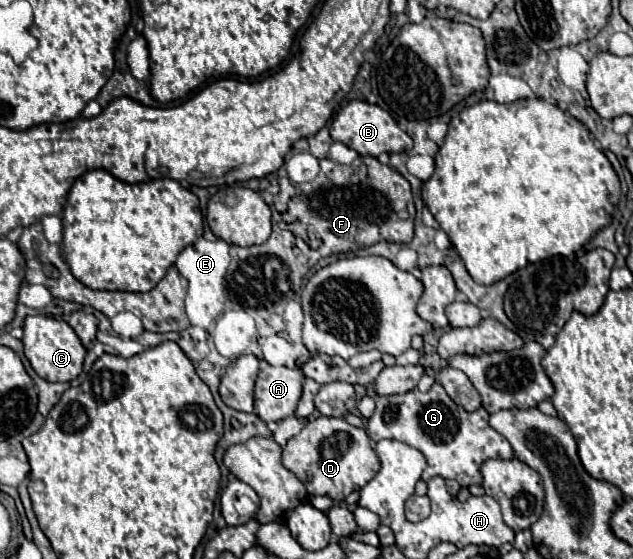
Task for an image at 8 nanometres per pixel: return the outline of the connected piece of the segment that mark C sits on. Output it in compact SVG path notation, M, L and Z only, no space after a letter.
M42 314L28 316L24 322L22 342L24 342L24 354L30 360L32 368L48 382L70 382L82 372L86 348L82 346L80 338L66 320L54 316L42 316Z

